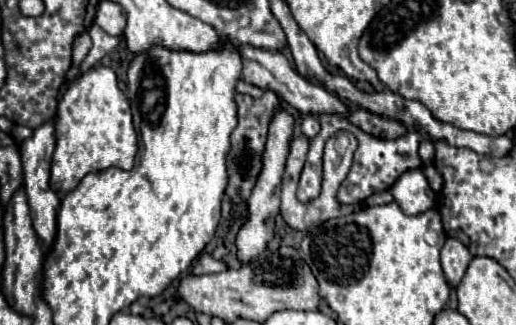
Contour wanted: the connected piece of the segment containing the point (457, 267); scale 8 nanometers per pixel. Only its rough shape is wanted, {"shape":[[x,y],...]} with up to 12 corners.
{"shape":[[447,238],[441,266],[449,286],[457,286],[471,262],[459,238]]}

